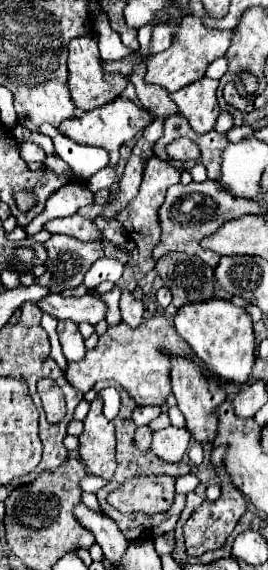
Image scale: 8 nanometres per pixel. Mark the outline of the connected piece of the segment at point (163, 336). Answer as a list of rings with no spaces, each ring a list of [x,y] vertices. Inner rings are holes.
[[[156,314],[152,318],[142,320],[140,326],[130,328],[126,322],[120,322],[116,326],[108,326],[108,330],[100,336],[96,348],[88,350],[84,360],[80,362],[68,362],[66,366],[66,380],[82,392],[88,392],[98,380],[116,380],[134,402],[140,406],[144,404],[164,404],[166,396],[172,392],[170,386],[170,360],[166,354],[160,352],[160,348],[166,348],[172,354],[188,354],[194,358],[202,368],[204,364],[194,356],[190,346],[176,334],[172,322],[168,322],[162,314]],[[180,342],[180,344],[174,344]]]

